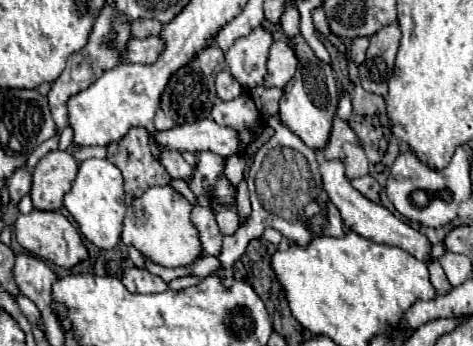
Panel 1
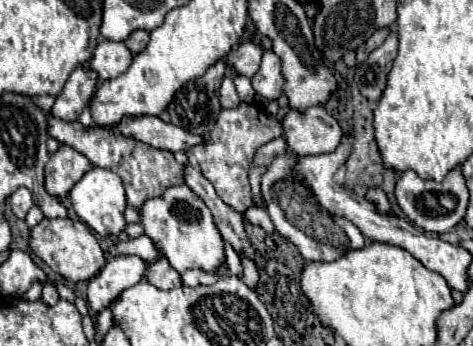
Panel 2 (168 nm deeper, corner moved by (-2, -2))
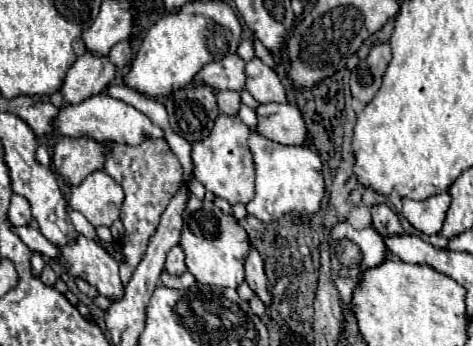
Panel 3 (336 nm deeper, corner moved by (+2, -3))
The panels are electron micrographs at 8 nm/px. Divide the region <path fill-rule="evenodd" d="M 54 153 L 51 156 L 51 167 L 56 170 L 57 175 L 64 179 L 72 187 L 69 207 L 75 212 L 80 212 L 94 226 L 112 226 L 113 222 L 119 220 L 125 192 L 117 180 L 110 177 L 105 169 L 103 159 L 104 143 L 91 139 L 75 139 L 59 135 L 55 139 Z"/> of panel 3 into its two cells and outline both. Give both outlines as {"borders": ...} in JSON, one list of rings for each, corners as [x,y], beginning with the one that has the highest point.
{"borders":[[[[61,135],[55,139],[55,142],[51,167],[71,187],[81,184],[82,180],[95,170],[103,170],[105,164],[105,159],[103,159],[104,143]]],[[[105,169],[88,174],[81,184],[73,186],[69,207],[80,212],[94,226],[112,226],[119,220],[125,192]]]]}

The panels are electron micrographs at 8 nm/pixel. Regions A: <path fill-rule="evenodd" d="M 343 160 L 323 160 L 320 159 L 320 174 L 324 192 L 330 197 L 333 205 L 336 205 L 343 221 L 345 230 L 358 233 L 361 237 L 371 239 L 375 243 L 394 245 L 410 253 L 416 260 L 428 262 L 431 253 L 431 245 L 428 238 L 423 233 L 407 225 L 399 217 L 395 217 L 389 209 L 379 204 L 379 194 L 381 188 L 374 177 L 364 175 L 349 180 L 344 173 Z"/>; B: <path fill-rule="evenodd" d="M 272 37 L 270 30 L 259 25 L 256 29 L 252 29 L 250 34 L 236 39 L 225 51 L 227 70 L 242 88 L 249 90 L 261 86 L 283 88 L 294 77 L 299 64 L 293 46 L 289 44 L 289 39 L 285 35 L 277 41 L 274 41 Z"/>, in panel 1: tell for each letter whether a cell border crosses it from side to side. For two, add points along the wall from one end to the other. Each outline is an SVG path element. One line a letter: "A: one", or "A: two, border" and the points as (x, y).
A: two, border (350, 180), (349, 182), (359, 192), (378, 203)
B: two, border (274, 41), (268, 50), (267, 74), (264, 77), (264, 85)

